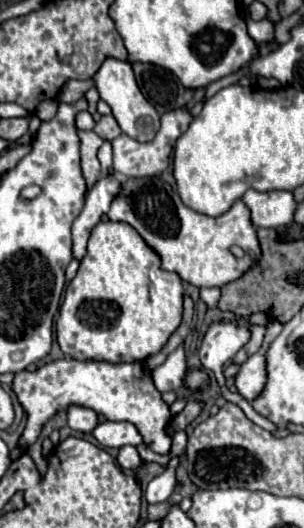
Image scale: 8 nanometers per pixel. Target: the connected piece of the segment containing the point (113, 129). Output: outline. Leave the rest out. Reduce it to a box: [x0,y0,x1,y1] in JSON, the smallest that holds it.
[94,115,122,141]

